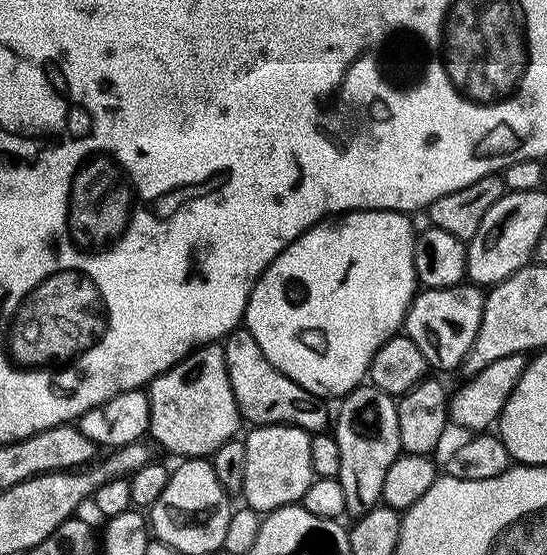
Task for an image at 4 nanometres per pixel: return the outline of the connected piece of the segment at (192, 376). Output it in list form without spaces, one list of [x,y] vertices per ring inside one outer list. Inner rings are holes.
[[[213,344],[211,346],[203,346],[200,350],[190,355],[184,362],[179,362],[172,370],[167,370],[162,376],[158,376],[152,381],[152,385],[147,387],[147,394],[149,400],[152,402],[150,408],[150,434],[151,437],[156,437],[156,442],[164,450],[169,450],[172,454],[177,454],[177,459],[180,460],[191,460],[194,458],[203,458],[205,460],[211,459],[212,455],[218,452],[218,448],[222,448],[222,444],[233,441],[237,437],[236,434],[242,427],[242,419],[240,417],[240,409],[238,408],[238,400],[234,400],[234,388],[230,384],[230,372],[226,368],[226,352],[224,351],[223,345]]]

